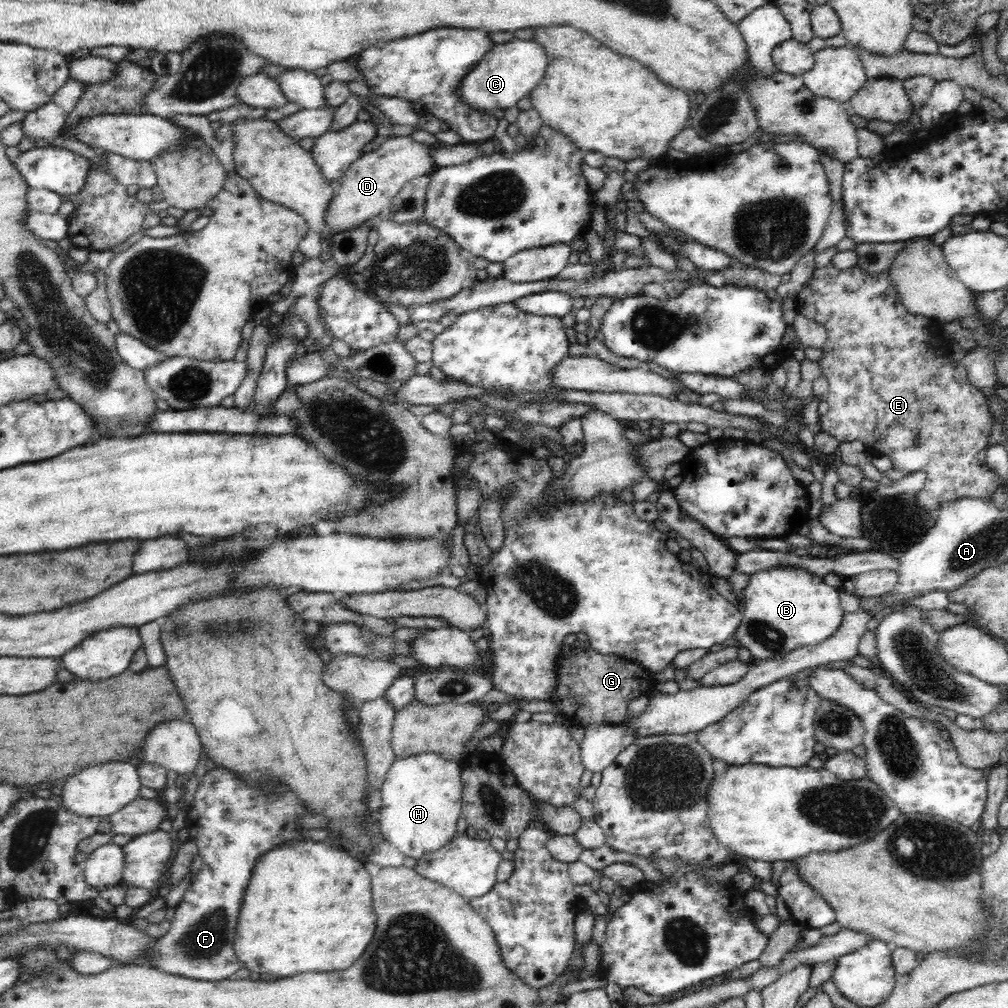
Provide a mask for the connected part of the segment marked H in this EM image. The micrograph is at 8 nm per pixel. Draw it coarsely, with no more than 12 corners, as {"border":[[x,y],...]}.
{"border":[[399,757],[381,836],[422,858],[457,836],[463,761]]}

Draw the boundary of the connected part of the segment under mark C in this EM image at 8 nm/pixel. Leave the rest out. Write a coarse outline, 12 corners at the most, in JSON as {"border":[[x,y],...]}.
{"border":[[536,40],[496,43],[462,81],[461,99],[514,107],[546,67]]}

